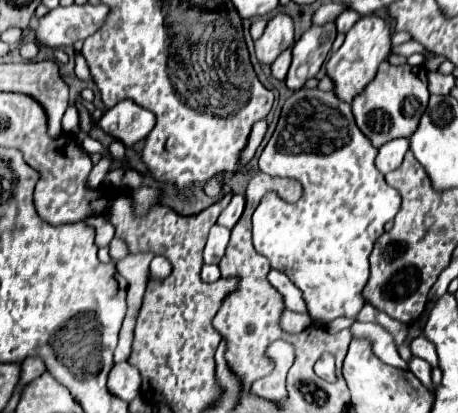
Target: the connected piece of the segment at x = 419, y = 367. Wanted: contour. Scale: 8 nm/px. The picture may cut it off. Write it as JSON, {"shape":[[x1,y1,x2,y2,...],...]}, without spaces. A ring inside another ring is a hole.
{"shape":[[411,358,409,370,411,370,431,392,435,392,435,386,433,386,433,382,431,382,431,370,433,370,433,366,431,366,429,362,425,362,425,360,421,360,421,358]]}

